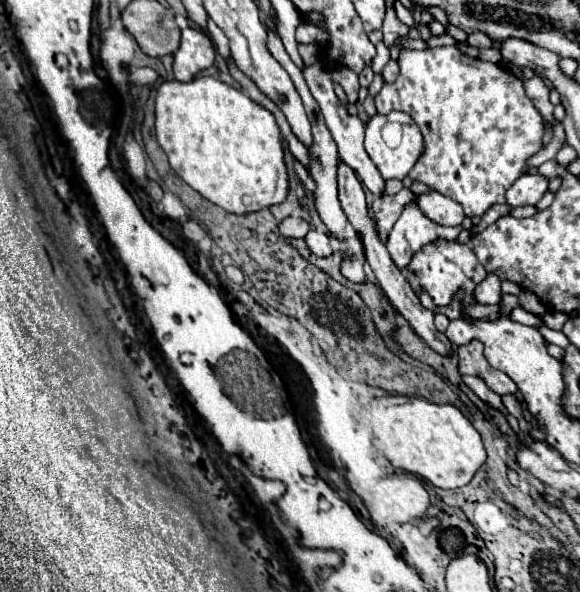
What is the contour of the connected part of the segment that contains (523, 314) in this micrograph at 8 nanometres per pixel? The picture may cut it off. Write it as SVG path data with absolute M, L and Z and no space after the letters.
M523 309L513 311L513 313L511 313L511 319L517 319L519 323L529 325L529 327L545 327L545 323L543 323L541 317L537 317L537 315L533 315L533 313L527 313L527 311L523 311Z

